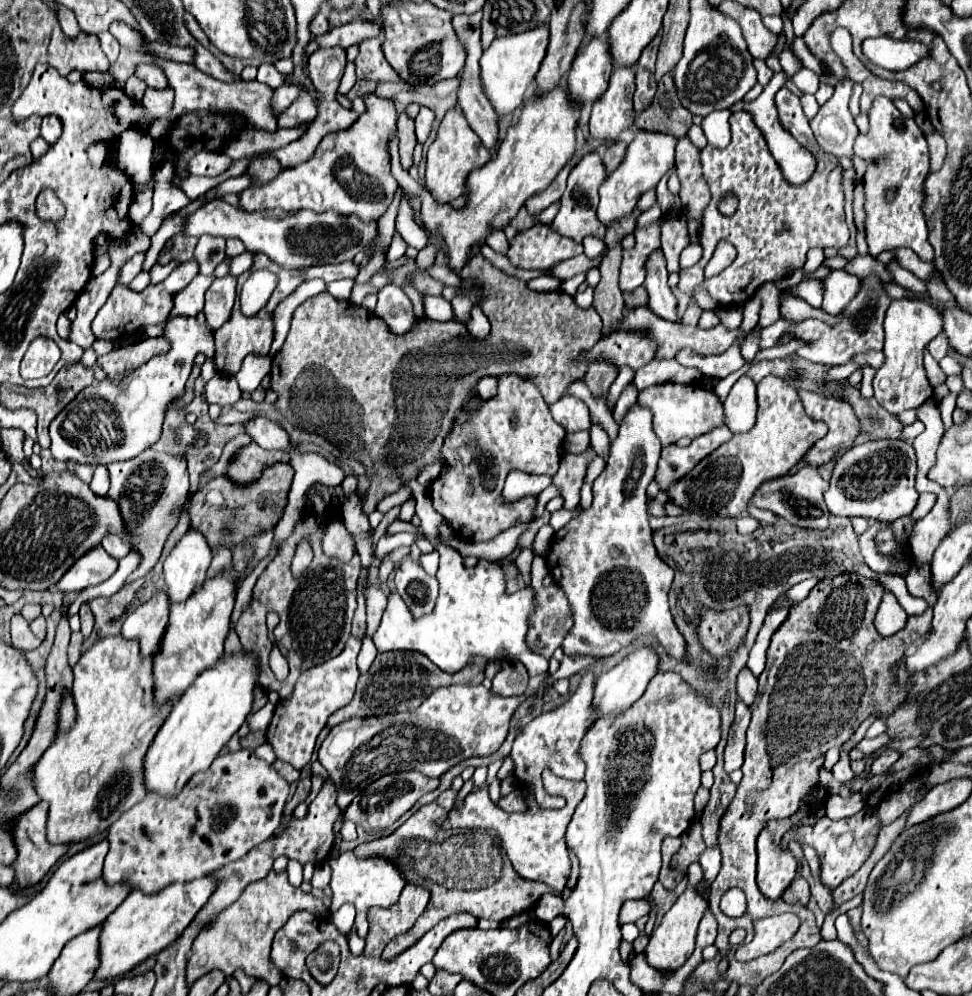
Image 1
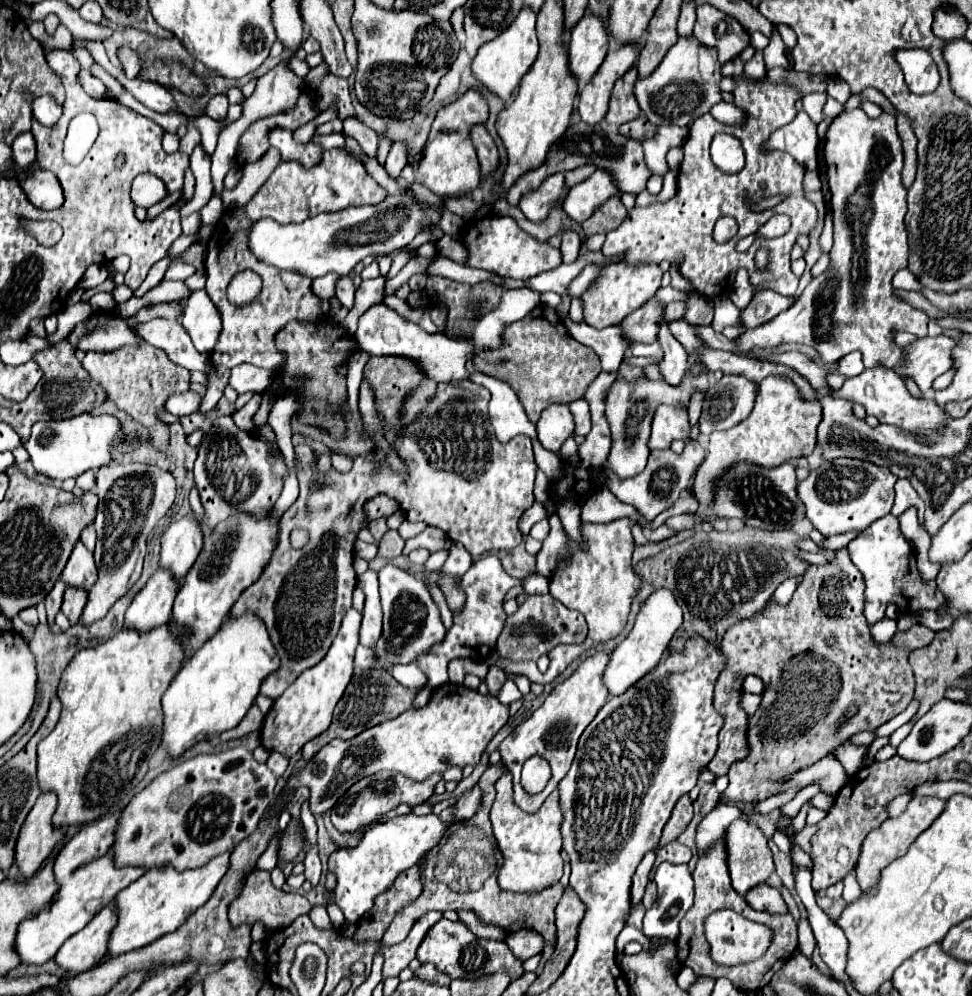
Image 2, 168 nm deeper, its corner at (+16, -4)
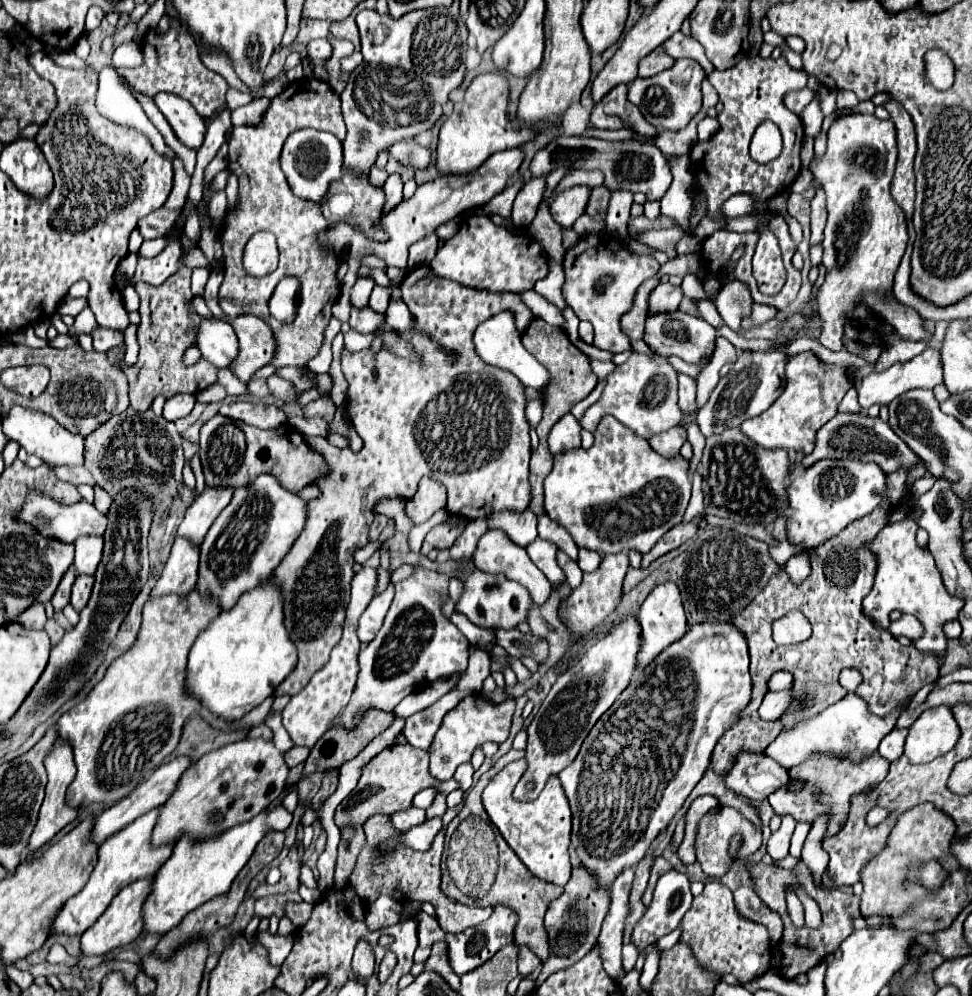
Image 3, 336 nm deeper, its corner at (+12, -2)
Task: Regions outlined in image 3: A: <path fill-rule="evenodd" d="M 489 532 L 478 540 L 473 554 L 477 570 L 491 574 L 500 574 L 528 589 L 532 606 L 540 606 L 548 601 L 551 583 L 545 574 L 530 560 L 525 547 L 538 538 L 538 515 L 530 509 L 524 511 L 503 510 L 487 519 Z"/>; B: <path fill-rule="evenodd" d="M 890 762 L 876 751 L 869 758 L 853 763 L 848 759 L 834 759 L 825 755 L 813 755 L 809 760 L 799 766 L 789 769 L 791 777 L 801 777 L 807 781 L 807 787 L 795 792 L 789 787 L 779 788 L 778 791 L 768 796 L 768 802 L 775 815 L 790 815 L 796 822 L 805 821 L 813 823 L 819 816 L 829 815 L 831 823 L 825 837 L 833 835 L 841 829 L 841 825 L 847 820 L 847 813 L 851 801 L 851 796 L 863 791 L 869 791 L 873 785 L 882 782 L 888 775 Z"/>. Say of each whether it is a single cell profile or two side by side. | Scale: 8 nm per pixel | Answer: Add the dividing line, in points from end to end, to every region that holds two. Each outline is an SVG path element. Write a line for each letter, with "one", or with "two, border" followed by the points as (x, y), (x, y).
A: two, border (489, 529), (497, 528), (501, 530), (514, 543), (524, 547)
B: one

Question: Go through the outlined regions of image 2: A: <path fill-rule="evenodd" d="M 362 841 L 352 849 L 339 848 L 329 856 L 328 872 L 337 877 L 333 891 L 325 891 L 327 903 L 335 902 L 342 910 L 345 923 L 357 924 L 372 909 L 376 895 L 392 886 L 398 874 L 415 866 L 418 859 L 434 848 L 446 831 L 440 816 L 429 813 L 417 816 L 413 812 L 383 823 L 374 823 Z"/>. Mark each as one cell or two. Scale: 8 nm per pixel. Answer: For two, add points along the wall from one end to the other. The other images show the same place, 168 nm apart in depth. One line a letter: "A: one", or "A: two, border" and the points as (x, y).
A: one

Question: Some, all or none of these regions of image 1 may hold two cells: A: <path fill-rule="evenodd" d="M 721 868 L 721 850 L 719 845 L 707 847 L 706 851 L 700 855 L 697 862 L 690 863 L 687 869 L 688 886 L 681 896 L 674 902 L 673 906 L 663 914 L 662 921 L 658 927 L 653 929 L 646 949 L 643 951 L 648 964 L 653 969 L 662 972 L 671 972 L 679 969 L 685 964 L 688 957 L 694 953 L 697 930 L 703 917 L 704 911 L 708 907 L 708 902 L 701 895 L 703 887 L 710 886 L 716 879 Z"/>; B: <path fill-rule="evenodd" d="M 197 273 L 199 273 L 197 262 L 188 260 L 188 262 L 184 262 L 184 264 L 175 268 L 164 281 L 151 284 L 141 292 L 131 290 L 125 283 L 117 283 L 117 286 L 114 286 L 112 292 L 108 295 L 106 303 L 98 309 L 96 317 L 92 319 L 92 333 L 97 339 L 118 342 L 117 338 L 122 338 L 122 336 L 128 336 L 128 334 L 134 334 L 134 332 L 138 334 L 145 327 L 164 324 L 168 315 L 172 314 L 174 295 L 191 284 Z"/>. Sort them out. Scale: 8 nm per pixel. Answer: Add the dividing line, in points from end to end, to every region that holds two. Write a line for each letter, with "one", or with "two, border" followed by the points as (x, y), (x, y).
A: two, border (698, 860), (701, 876), (694, 886), (700, 893)
B: one

